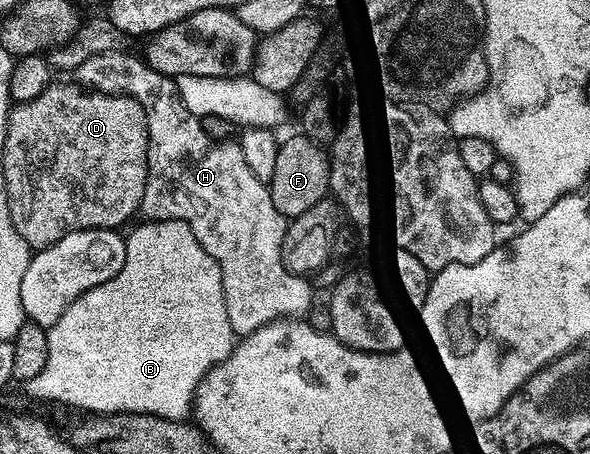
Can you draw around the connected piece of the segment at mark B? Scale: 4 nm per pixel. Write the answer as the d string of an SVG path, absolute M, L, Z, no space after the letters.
M144 220L130 234L126 234L125 263L121 271L113 279L85 291L87 296L87 325L83 325L83 381L59 381L59 403L76 405L79 411L93 413L148 413L157 415L161 419L184 420L192 412L195 404L195 393L204 375L214 365L219 365L231 354L233 348L233 334L229 327L229 315L225 311L225 295L221 283L221 267L217 267L215 260L197 243L197 239L184 221L148 221Z

